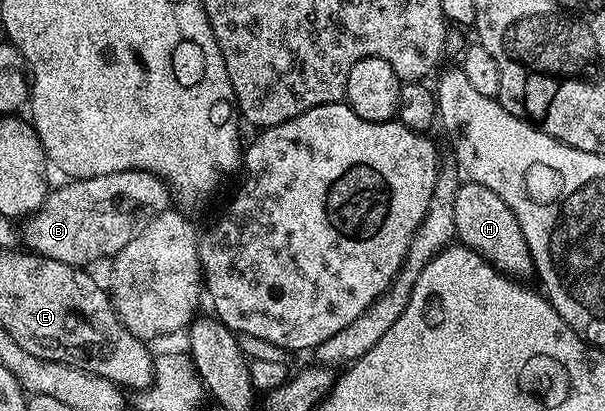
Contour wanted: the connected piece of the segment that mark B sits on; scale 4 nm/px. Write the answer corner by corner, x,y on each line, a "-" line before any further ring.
144,169
71,179
63,184
67,185
52,188
43,206
22,222
21,241
32,253
76,267
90,266
90,261
102,257
114,258
148,221
173,205
167,184

